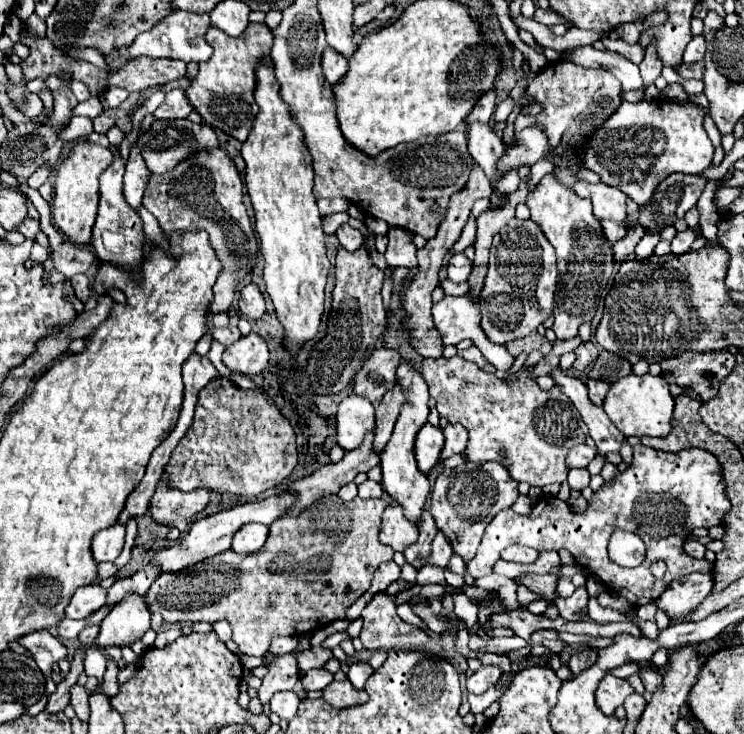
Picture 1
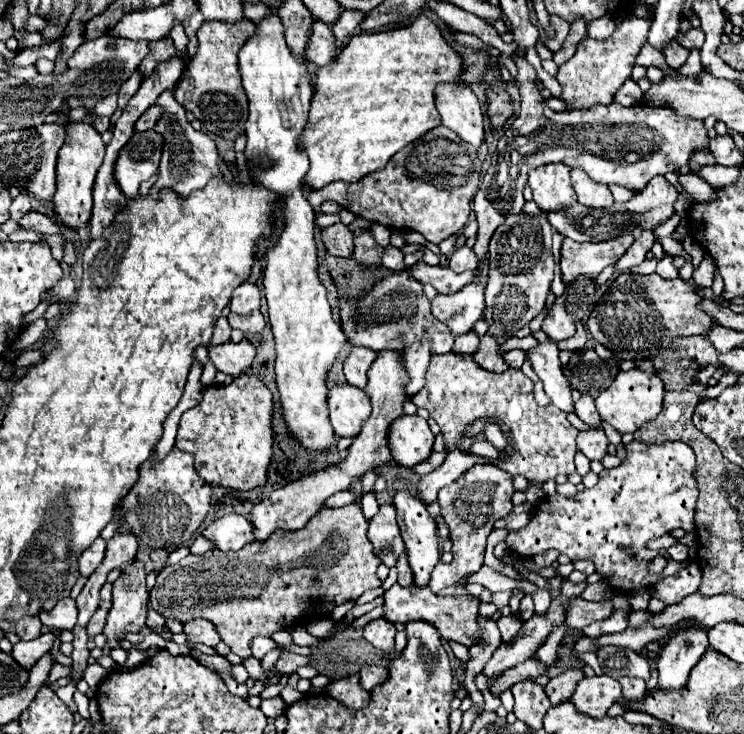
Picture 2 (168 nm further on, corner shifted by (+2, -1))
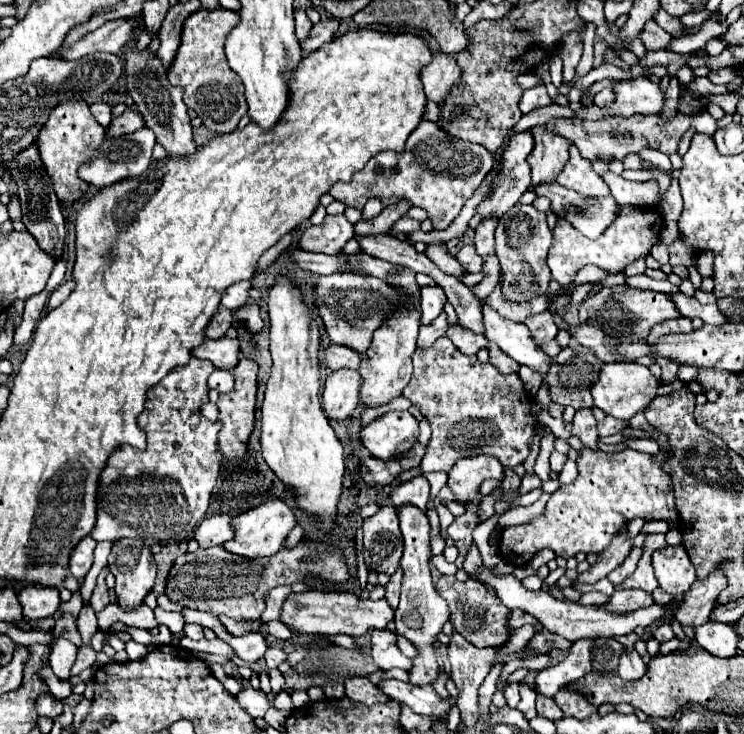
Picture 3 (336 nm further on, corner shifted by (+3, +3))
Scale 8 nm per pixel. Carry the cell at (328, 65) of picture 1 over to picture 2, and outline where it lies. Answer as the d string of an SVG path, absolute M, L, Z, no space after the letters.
M311 24L311 40L307 42L307 60L315 62L317 66L331 64L333 58L337 56L339 48L335 46L335 36L331 34L327 24Z

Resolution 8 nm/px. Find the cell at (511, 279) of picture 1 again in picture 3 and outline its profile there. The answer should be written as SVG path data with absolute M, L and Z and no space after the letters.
M516 204L500 218L496 226L496 256L502 266L502 294L504 300L512 304L528 302L540 294L548 292L548 284L552 280L550 268L546 264L546 256L552 244L552 232L546 224L546 214L538 212L534 206Z

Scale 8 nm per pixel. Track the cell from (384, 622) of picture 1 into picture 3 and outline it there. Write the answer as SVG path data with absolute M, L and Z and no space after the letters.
M388 628L372 630L372 658L384 670L390 670L394 666L402 670L410 670L410 658L406 658L398 650L396 634L390 632Z

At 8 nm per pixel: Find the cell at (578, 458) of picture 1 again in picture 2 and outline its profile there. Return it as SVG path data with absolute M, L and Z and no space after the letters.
M589 428L585 432L579 432L577 436L577 448L589 458L589 460L601 460L607 454L607 436L603 428Z

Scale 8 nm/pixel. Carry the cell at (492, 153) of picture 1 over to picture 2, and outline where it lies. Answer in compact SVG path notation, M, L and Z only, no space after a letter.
M461 80L451 84L439 84L435 92L435 106L439 108L441 124L457 132L463 142L479 148L485 140L483 110L471 88L463 86Z

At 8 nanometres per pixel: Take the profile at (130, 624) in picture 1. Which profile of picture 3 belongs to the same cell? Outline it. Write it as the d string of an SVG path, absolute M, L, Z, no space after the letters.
M116 540L108 556L108 568L116 578L116 598L122 610L138 608L152 590L156 562L140 540Z

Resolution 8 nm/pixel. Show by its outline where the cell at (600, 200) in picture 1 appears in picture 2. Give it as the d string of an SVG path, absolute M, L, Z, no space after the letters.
M581 168L571 170L571 180L577 194L577 202L589 208L609 208L613 204L613 196L609 188L603 184L595 184Z

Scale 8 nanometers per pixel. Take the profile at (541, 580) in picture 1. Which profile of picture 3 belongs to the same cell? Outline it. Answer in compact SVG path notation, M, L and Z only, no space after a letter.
M616 590L610 600L602 604L602 608L608 612L632 612L638 608L646 608L652 602L652 594L644 590Z

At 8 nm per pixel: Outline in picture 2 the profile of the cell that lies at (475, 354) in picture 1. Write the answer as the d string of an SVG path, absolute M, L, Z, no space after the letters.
M491 334L481 336L481 344L479 344L479 350L475 354L475 362L481 368L491 370L491 372L503 372L503 370L507 370L507 364L503 362L503 358L499 354L499 346L493 340Z

